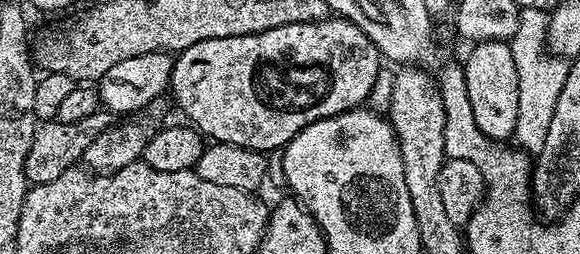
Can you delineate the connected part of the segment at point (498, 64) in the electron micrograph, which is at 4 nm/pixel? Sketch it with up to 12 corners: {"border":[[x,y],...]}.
{"border":[[481,40],[463,64],[469,106],[493,142],[517,126],[506,40]]}

